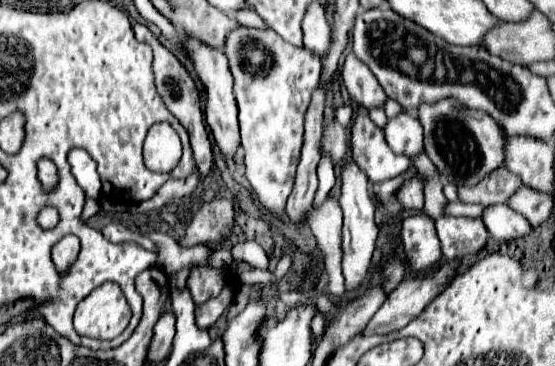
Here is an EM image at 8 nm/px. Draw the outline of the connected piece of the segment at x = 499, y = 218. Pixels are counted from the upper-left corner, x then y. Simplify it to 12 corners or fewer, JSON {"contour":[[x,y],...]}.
{"contour":[[506,204],[486,208],[482,220],[494,240],[530,234],[530,222]]}

